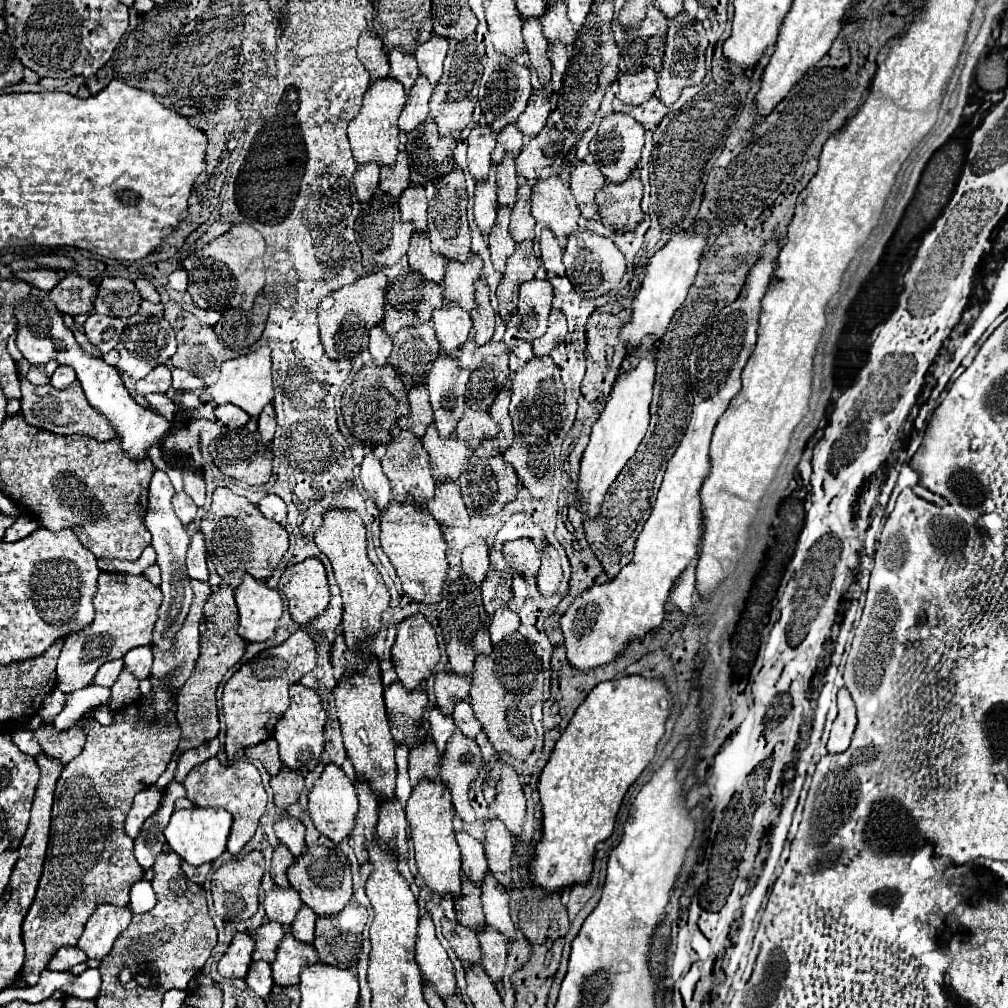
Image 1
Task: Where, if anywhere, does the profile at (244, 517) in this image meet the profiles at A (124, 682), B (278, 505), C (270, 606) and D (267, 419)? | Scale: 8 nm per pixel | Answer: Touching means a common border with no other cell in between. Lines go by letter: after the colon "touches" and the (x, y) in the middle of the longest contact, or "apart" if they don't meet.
A: apart
B: touches (266, 516)
C: touches (252, 577)
D: apart

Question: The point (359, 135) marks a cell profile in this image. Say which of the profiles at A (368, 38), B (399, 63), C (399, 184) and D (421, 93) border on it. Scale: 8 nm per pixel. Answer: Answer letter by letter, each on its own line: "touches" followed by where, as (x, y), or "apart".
A: touches (379, 78)
B: touches (398, 82)
C: touches (393, 163)
D: touches (401, 113)

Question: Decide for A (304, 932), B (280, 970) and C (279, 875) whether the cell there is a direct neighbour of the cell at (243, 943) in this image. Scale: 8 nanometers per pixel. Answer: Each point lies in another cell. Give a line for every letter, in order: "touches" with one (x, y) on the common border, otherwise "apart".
A: apart
B: apart
C: apart

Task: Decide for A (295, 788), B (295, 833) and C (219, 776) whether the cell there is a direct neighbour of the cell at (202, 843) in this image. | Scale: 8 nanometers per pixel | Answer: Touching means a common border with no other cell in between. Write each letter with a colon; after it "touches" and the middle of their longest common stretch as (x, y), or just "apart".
A: apart
B: apart
C: touches (225, 810)

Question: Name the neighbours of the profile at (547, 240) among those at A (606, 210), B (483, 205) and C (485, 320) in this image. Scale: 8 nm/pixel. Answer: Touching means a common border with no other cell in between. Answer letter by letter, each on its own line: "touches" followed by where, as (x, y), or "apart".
A: apart
B: apart
C: apart

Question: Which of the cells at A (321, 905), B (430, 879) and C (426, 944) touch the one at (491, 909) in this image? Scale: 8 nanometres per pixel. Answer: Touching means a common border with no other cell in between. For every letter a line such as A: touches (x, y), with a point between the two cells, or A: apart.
A: apart
B: apart
C: apart

